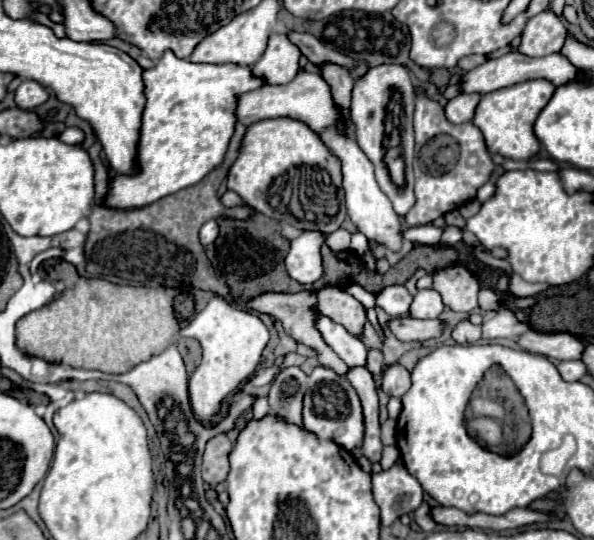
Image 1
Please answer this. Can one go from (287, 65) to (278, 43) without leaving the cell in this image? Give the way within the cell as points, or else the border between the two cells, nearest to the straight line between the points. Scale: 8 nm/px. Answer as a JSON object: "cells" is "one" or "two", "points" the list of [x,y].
{"cells":"one","points":[[284,51]]}

